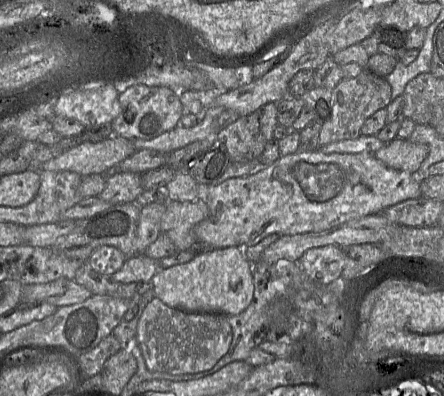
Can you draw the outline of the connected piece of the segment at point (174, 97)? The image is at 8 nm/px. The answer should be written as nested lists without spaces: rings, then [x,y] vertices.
[[[136,84],[119,94],[120,114],[112,121],[113,135],[129,140],[150,140],[170,131],[178,125],[183,115],[183,105],[179,99],[179,90],[165,86],[147,86]]]

